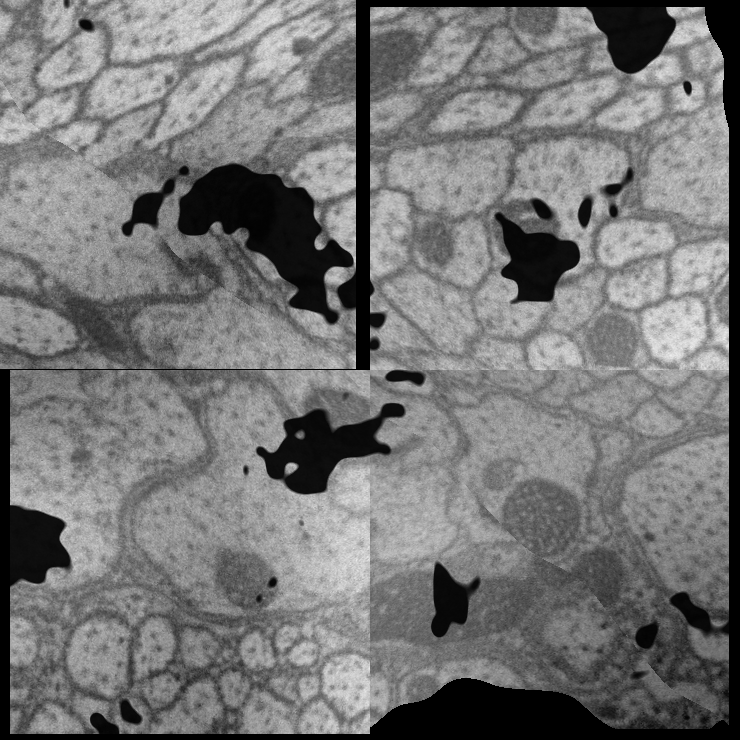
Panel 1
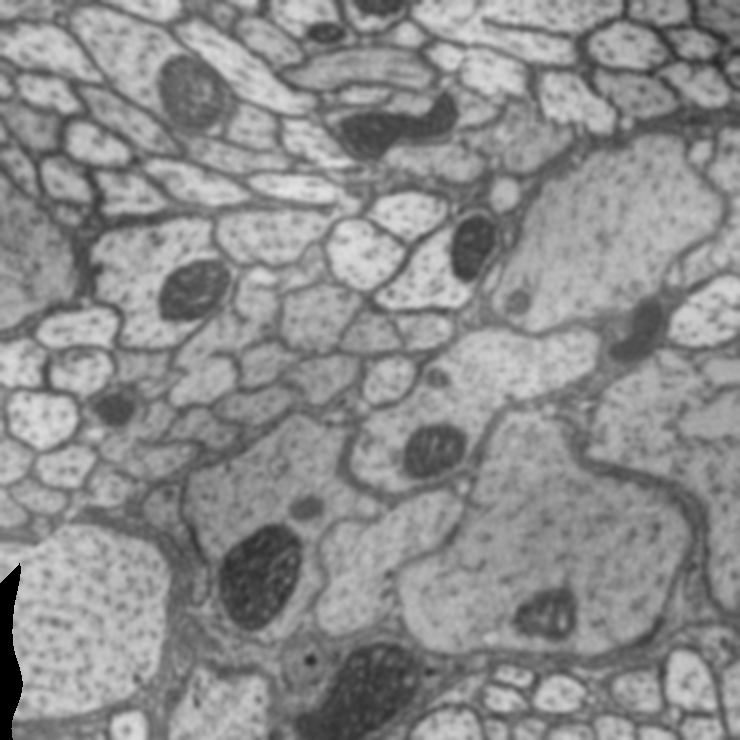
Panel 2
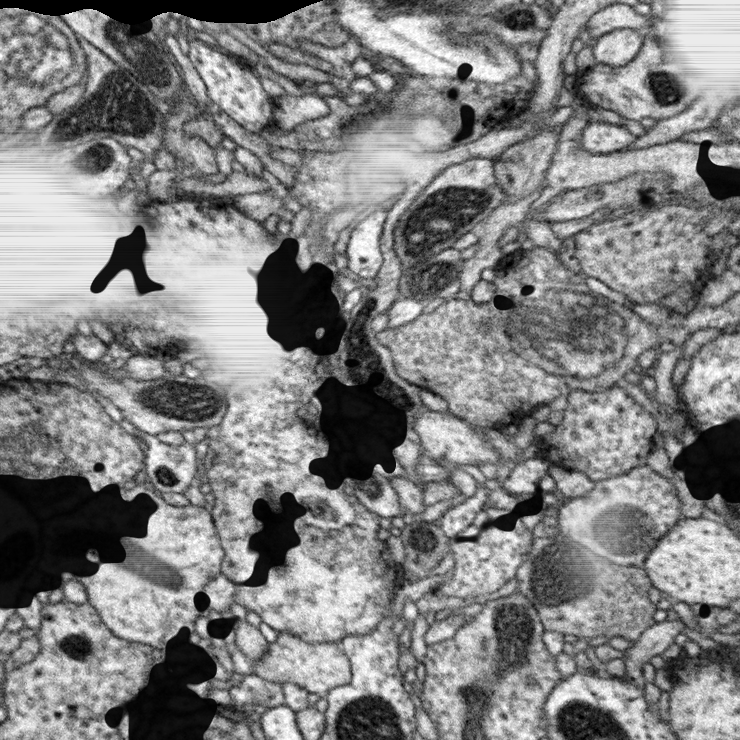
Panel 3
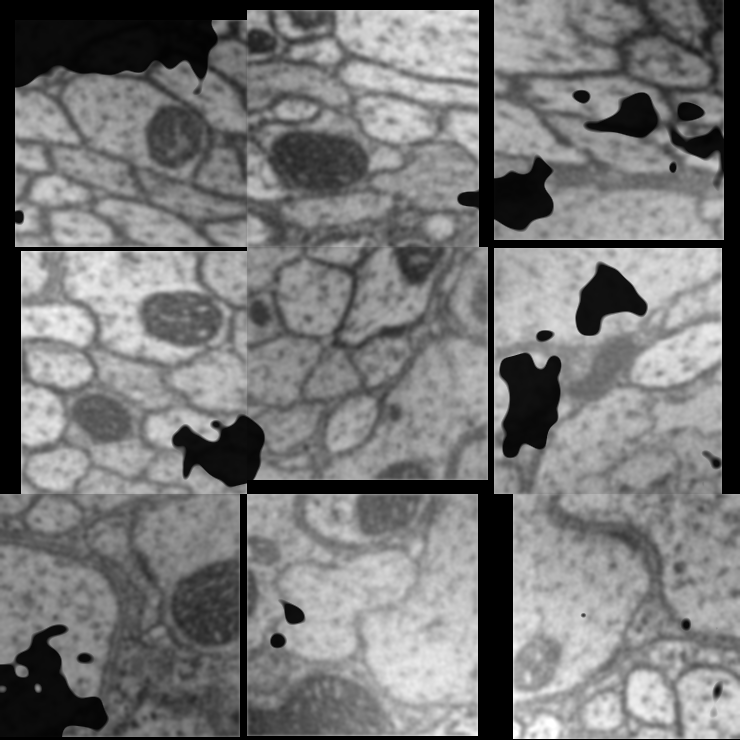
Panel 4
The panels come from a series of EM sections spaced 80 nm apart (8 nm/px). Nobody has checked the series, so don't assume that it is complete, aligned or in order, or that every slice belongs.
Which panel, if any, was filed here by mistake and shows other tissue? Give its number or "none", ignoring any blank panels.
3

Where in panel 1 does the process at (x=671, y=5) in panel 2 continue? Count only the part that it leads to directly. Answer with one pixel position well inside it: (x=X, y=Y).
(x=80, y=60)

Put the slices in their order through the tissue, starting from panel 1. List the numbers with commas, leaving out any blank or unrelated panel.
1, 4, 2

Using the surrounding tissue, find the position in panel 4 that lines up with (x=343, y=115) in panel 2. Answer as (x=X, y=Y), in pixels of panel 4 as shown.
(x=286, y=135)

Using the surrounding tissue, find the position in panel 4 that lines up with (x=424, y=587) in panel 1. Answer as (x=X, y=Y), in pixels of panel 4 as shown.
(x=308, y=689)

